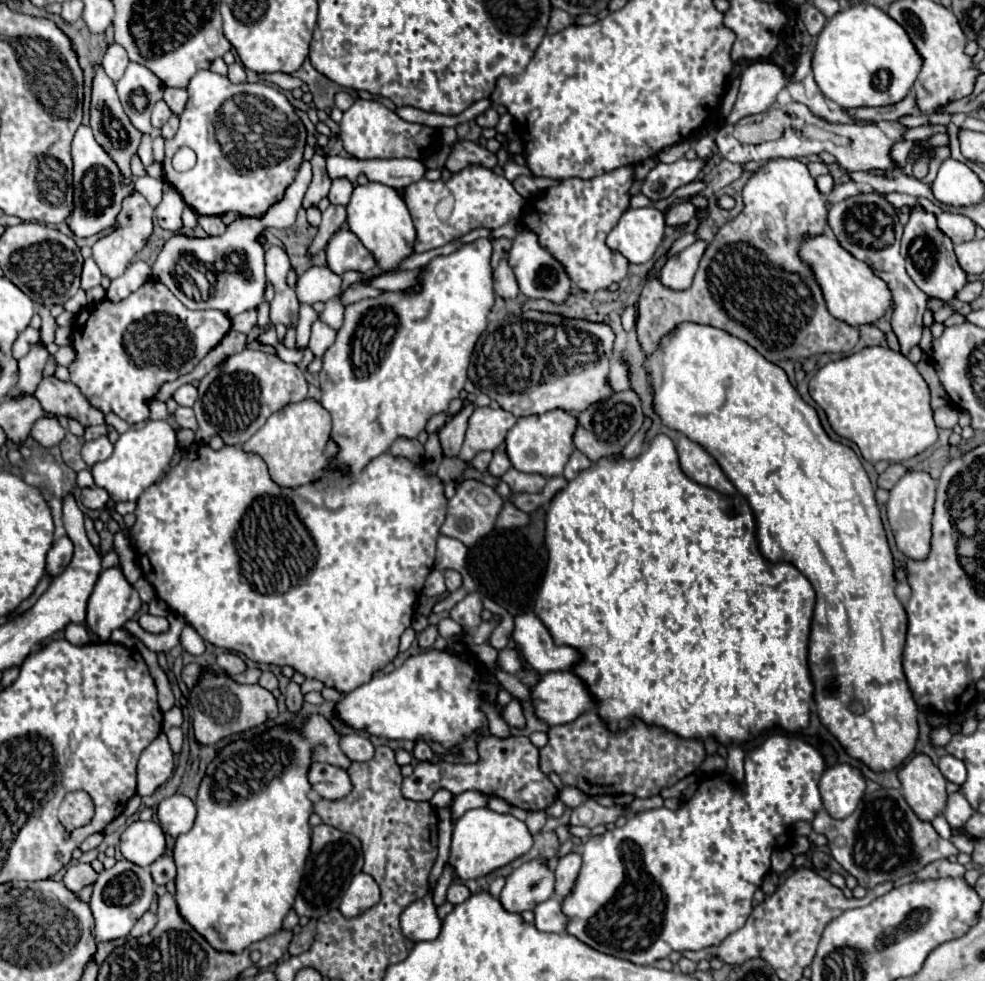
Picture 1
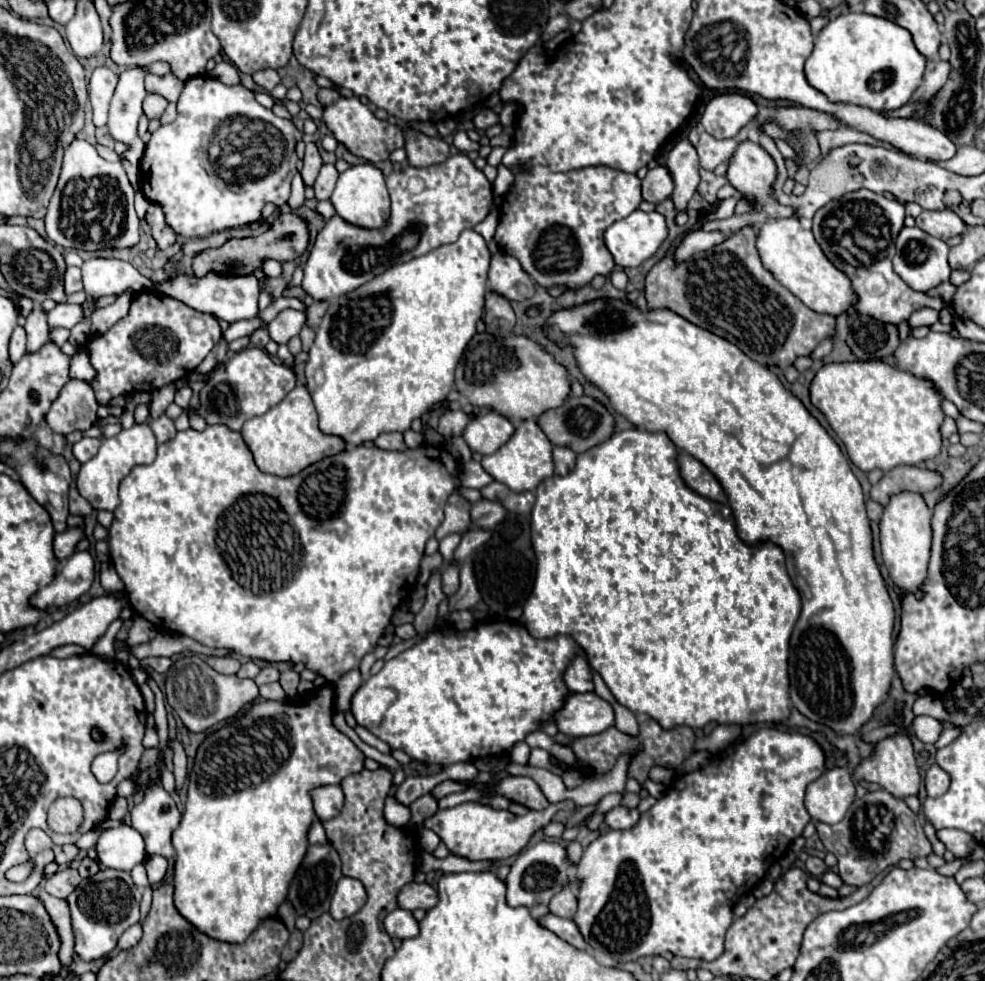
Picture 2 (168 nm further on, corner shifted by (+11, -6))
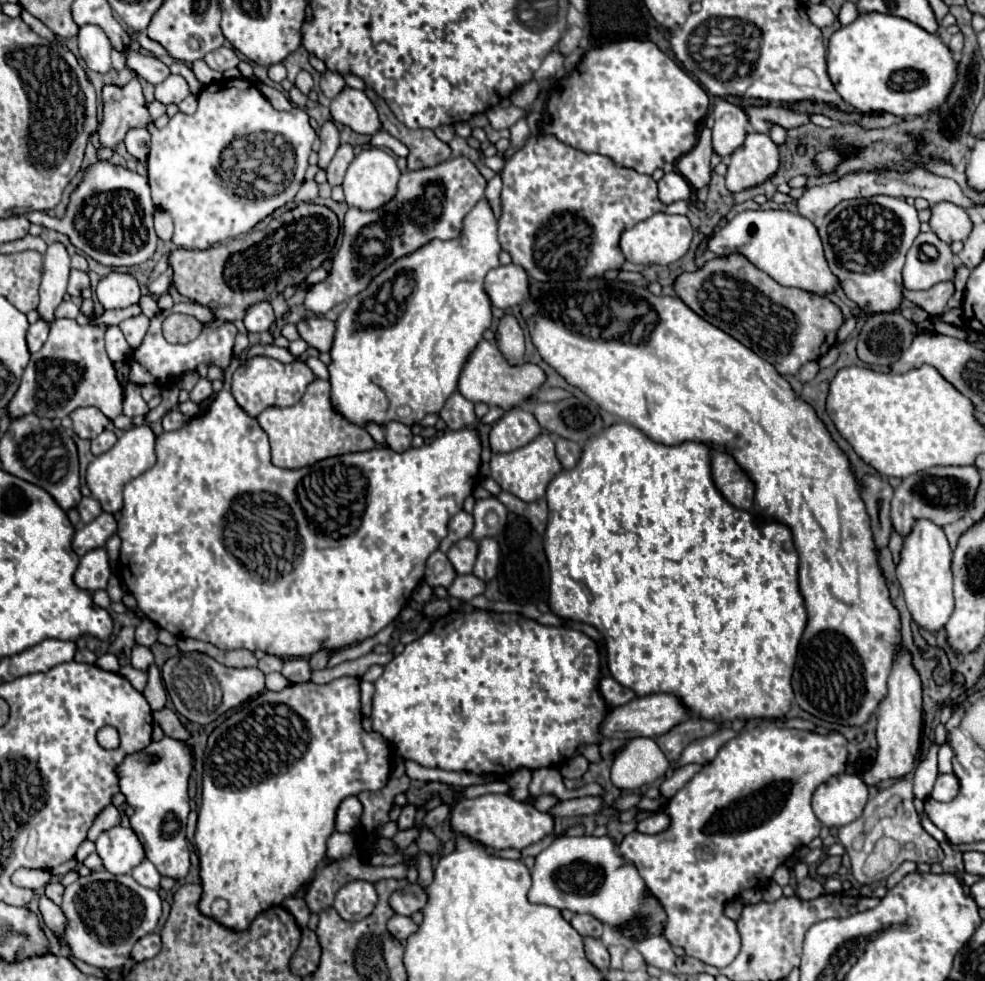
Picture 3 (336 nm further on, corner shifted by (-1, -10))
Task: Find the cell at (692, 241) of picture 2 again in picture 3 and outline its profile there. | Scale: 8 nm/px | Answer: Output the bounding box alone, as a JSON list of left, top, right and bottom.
[707,210,839,296]

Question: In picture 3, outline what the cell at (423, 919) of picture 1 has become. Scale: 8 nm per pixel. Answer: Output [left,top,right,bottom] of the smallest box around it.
[387,914,419,942]

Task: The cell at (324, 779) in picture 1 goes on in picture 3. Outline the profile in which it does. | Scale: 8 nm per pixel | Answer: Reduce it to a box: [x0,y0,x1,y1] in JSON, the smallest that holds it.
[335,796,363,832]

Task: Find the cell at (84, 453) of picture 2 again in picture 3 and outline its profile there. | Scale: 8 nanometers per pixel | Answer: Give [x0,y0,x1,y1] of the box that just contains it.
[91,430,117,456]

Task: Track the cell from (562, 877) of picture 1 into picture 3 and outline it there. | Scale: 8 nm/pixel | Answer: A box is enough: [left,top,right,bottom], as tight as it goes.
[571,914,603,938]

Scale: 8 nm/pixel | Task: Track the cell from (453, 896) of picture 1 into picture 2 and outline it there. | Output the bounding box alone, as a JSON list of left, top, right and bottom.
[397,882,437,910]

